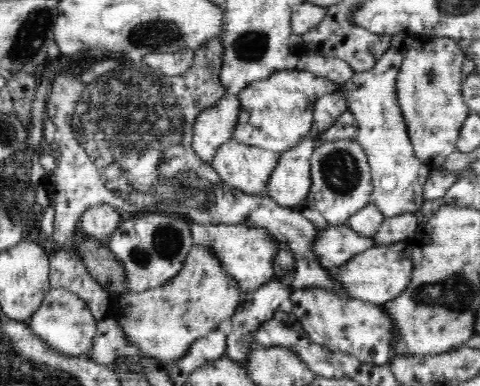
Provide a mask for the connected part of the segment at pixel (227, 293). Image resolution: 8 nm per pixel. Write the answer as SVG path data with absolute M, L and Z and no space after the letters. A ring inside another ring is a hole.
M193 245L181 270L177 272L177 276L173 276L167 284L157 288L143 292L127 291L124 295L115 296L108 317L113 318L119 324L126 340L137 346L137 351L141 351L142 358L159 360L162 364L171 366L171 364L177 364L185 356L191 344L195 344L197 340L204 339L212 331L217 330L221 320L232 319L242 297L243 294L239 291L237 281L223 269L215 253L209 247Z

